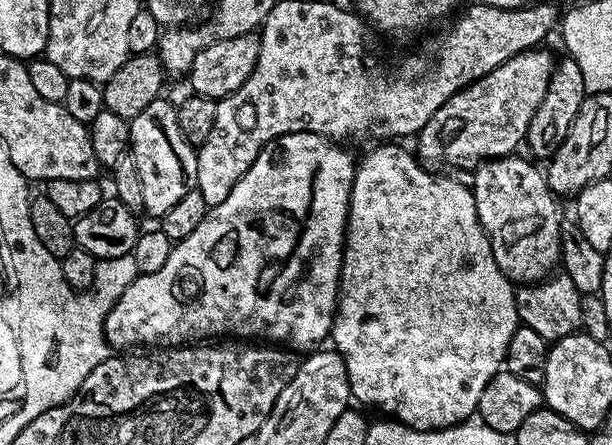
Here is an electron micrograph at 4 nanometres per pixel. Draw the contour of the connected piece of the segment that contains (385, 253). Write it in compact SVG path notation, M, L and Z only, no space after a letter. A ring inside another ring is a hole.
M380 143L377 145L380 146L370 150L364 158L361 156L356 166L348 204L348 230L344 233L340 295L336 299L336 317L332 321L330 341L345 361L349 391L356 401L361 401L359 402L361 406L373 405L374 408L384 412L381 414L412 429L449 429L452 425L461 425L479 410L482 391L486 391L486 383L490 383L490 379L494 379L494 375L501 372L506 347L510 347L510 339L514 339L514 331L520 324L516 306L516 289L494 259L490 239L478 219L471 188L465 182L463 185L452 177L440 177L444 175L421 164L411 152L408 154L400 146L403 144Z

